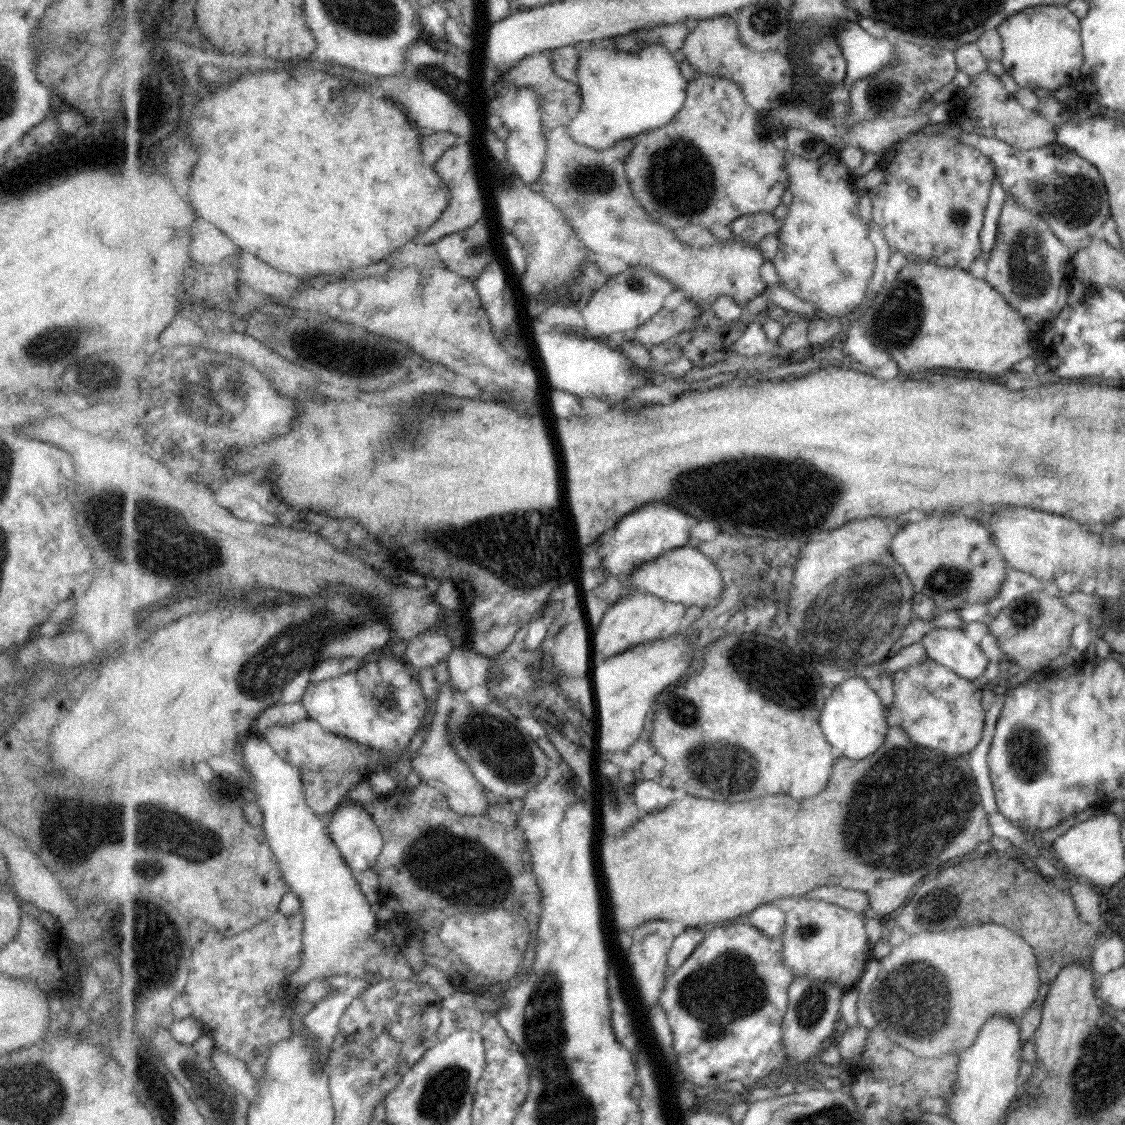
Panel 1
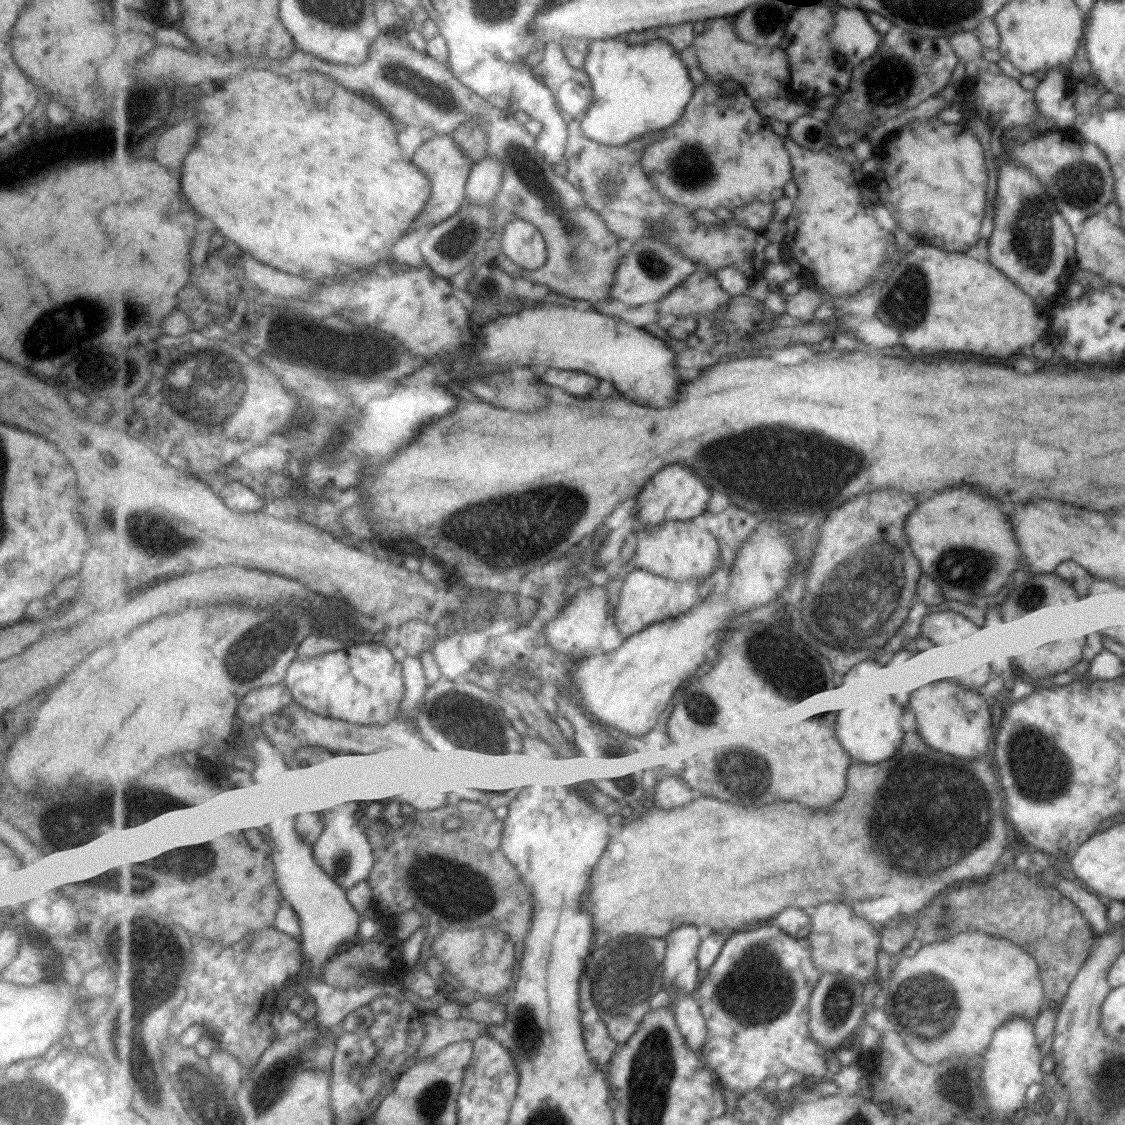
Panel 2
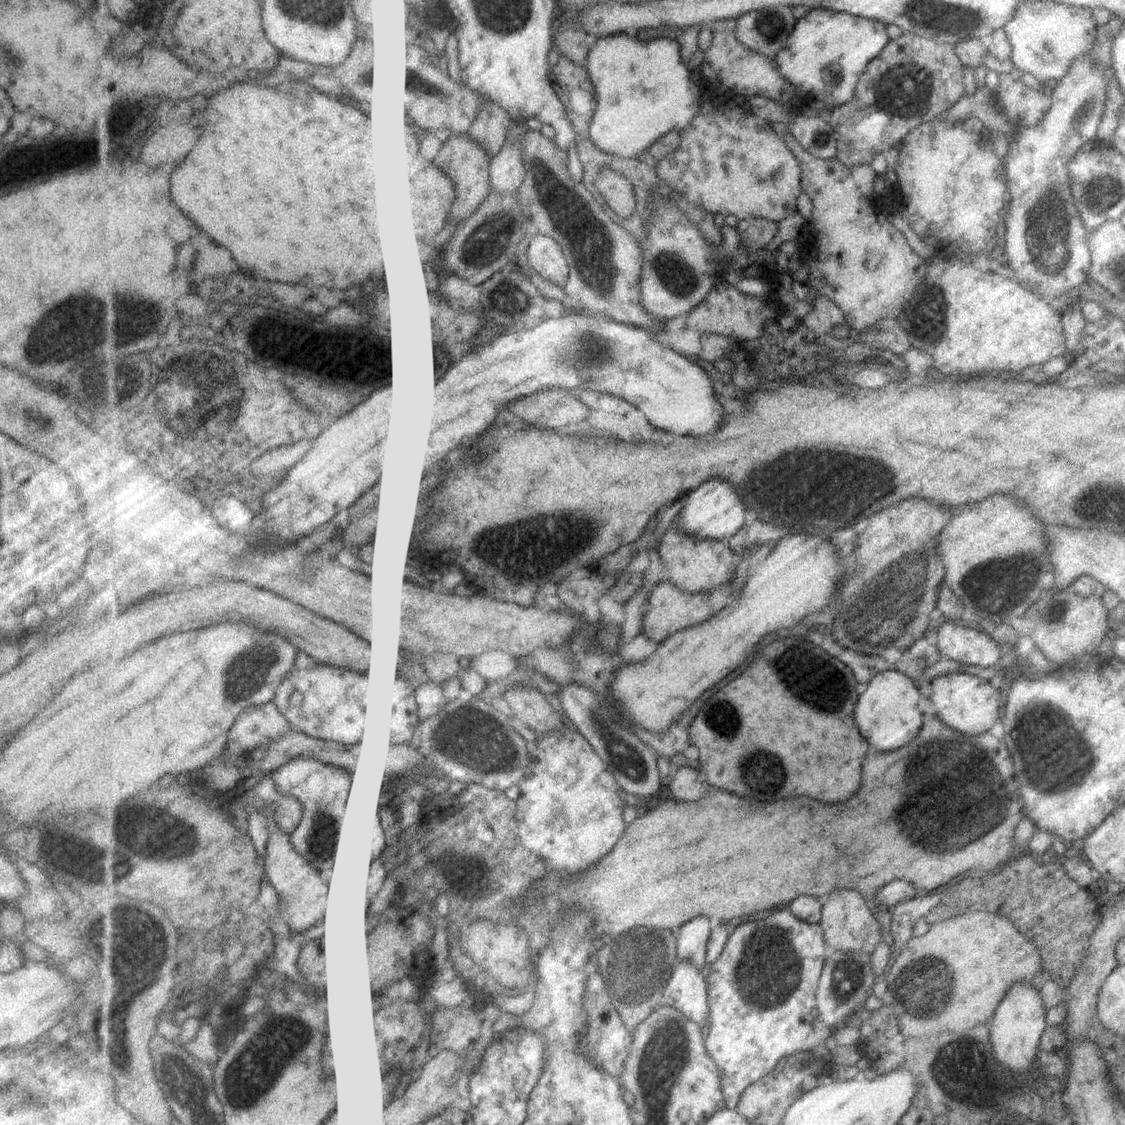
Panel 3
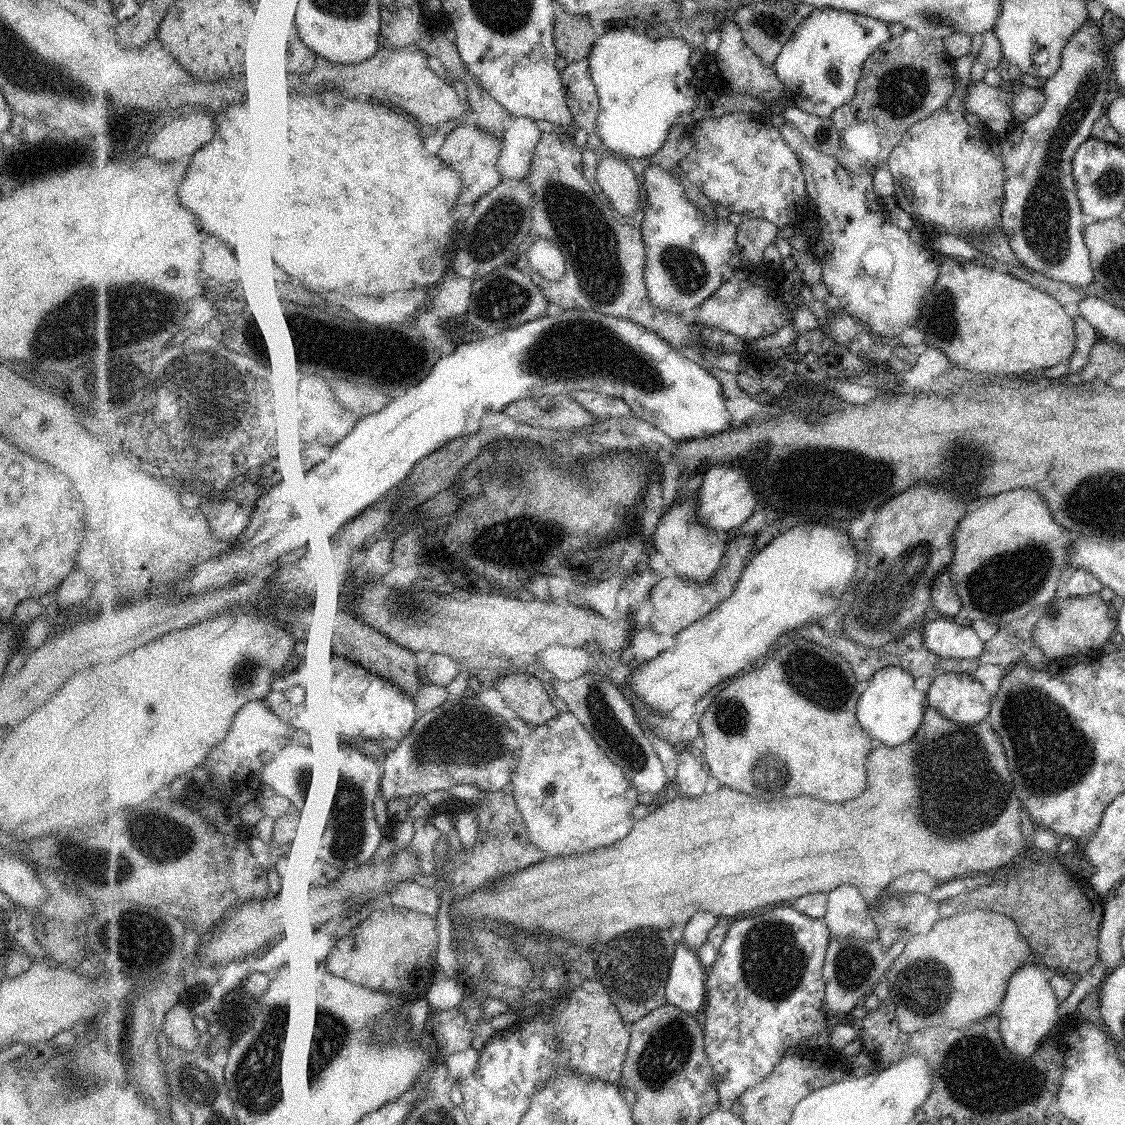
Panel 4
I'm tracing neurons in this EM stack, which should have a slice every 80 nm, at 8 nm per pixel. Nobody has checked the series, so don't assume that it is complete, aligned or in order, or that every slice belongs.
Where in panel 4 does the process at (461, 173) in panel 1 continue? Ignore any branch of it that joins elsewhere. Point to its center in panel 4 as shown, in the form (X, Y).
(475, 154)

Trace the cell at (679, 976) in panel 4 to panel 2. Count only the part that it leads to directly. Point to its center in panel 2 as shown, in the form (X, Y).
(693, 1023)

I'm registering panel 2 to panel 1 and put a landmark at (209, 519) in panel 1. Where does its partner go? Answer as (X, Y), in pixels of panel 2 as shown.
(197, 507)

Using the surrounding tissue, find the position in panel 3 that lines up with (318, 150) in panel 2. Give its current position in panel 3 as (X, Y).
(303, 156)

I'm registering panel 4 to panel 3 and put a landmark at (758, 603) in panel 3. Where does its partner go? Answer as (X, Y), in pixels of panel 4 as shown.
(759, 601)

